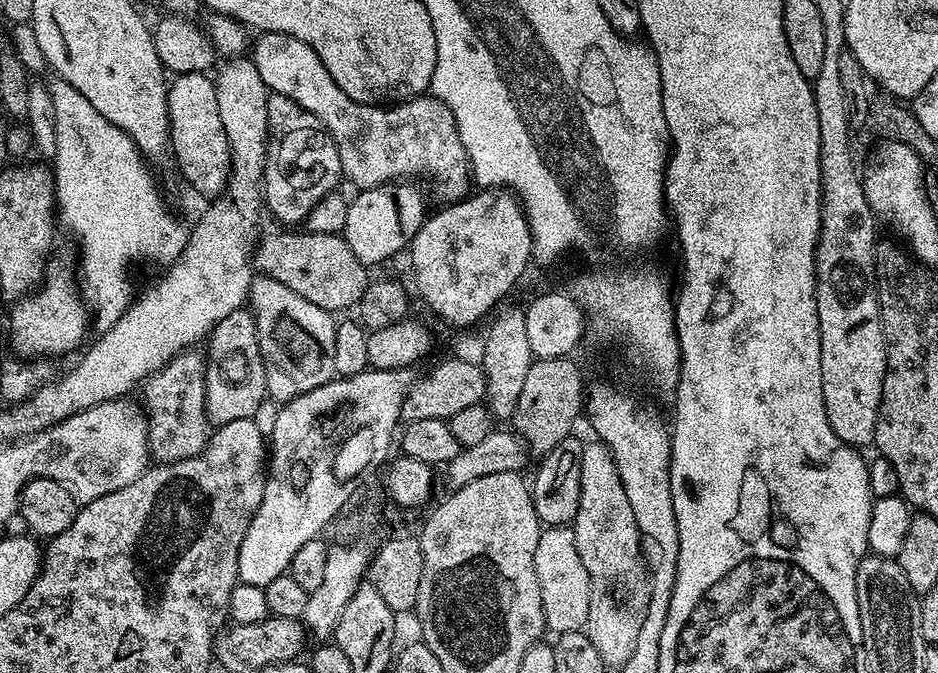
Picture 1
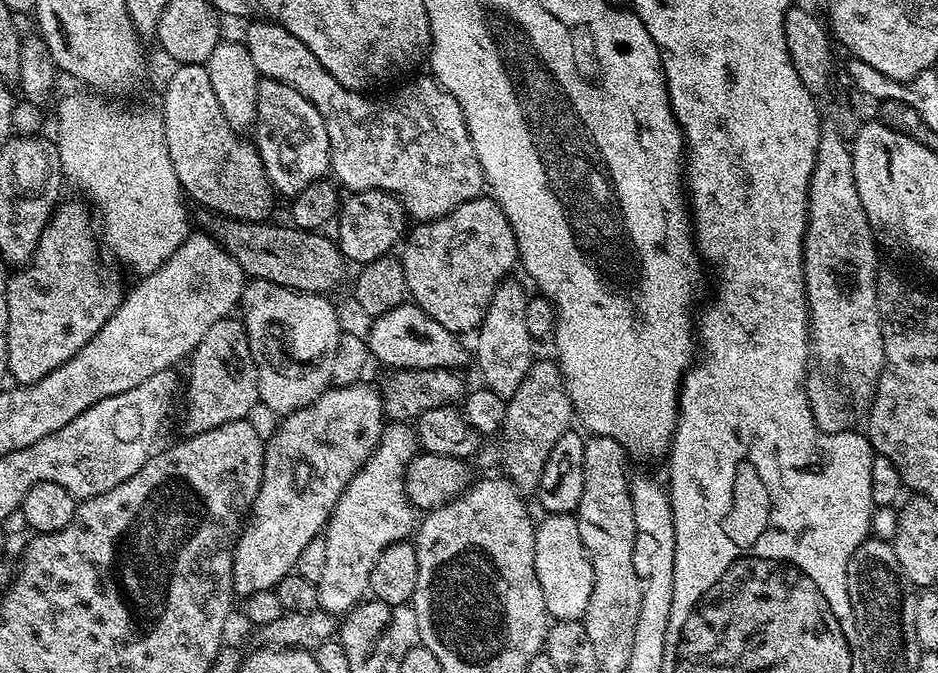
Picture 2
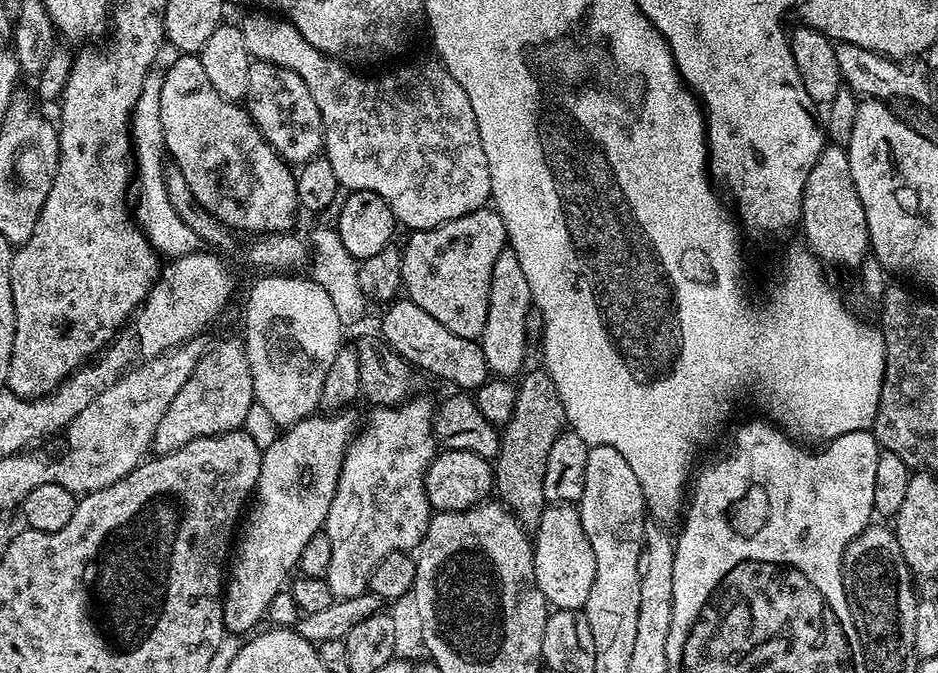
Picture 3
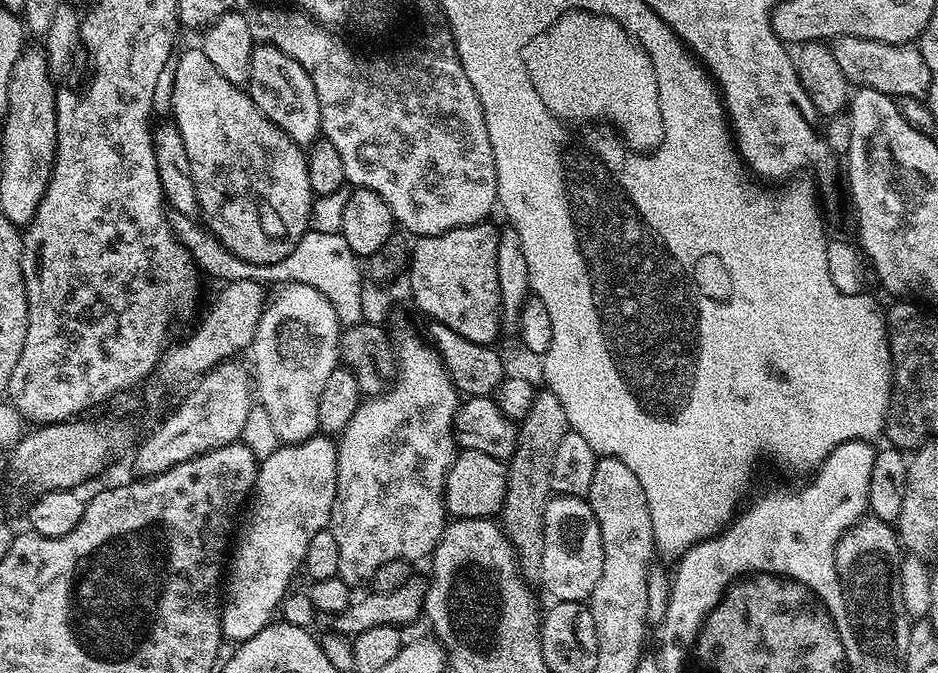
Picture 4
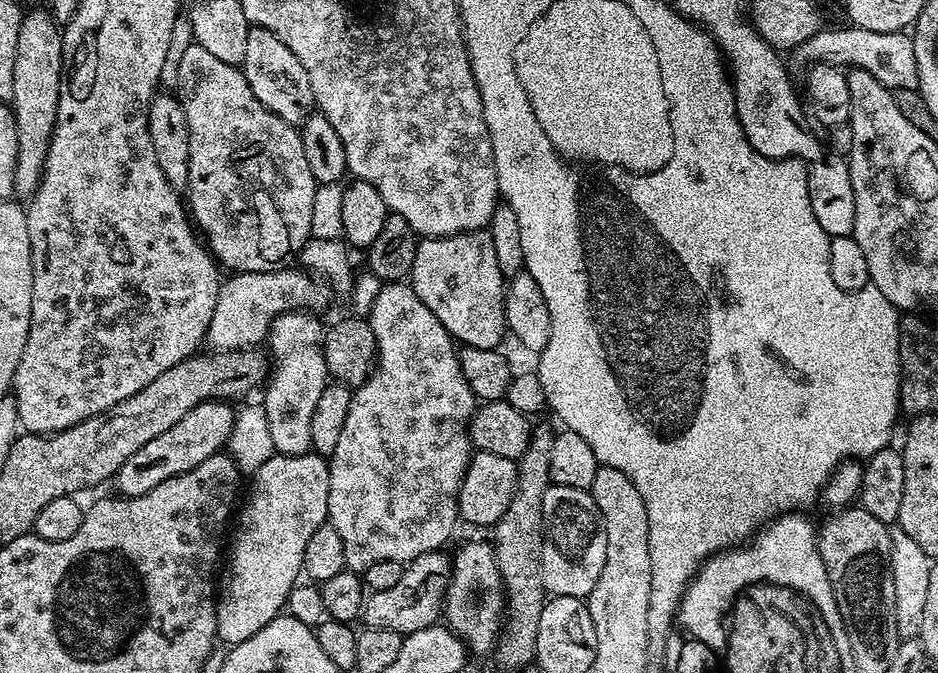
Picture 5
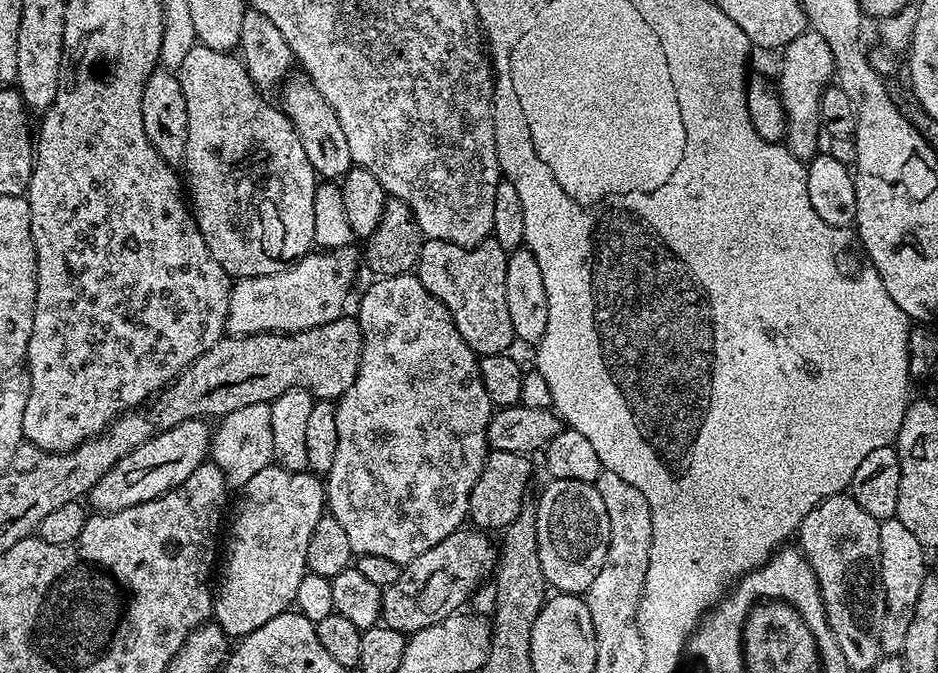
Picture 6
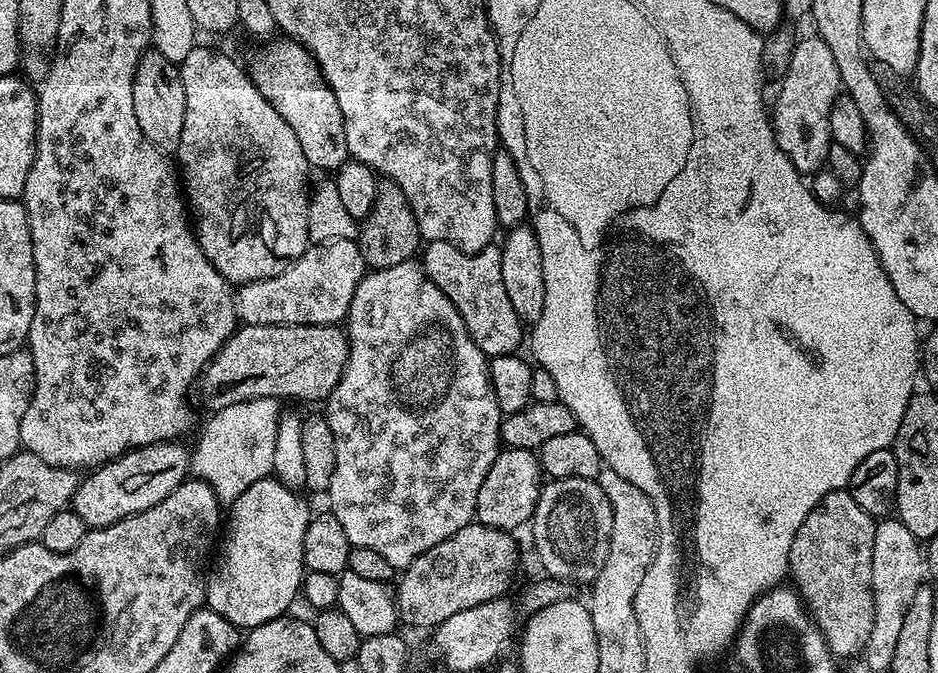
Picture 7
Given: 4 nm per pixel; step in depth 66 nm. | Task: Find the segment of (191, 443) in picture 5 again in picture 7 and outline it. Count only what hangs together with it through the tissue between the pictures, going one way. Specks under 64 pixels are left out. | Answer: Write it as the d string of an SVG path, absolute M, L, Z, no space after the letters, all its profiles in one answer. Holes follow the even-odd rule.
M179 441L151 444L134 448L107 464L99 465L87 473L76 487L71 507L86 522L89 530L105 528L122 518L130 518L148 510L182 484L190 472L191 453Z

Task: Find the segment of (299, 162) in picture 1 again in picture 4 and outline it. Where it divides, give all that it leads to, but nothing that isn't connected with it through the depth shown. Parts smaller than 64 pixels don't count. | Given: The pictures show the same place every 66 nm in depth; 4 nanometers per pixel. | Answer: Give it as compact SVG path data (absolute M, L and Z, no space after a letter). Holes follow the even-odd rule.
M256 44L253 47L246 91L252 104L258 106L258 110L262 110L262 114L266 114L266 118L295 144L311 146L321 135L320 103L314 82L310 82L310 74L306 74L306 70L302 70L294 58L282 54L282 50L269 44Z

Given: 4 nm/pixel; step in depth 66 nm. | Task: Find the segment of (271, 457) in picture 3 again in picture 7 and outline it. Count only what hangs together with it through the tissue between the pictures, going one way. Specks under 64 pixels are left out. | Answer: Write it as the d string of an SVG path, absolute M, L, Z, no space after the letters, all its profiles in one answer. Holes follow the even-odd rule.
M275 478L259 480L245 490L240 497L231 501L226 512L226 527L222 532L224 553L220 556L220 572L211 573L206 584L206 604L213 608L226 622L235 628L251 630L271 620L281 619L302 592L305 566L302 558L302 538L306 538L306 526L310 519L308 504L300 497L301 493L287 488Z

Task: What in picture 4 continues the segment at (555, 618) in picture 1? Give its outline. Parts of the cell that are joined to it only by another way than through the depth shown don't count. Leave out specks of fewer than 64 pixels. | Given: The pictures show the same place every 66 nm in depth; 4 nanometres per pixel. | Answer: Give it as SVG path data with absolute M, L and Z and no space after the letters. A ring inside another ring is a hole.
M551 495L546 502L546 522L544 523L544 549L542 550L542 570L539 583L553 597L553 601L587 601L591 597L594 586L602 578L602 530L598 530L598 520L594 518L594 510L582 496Z

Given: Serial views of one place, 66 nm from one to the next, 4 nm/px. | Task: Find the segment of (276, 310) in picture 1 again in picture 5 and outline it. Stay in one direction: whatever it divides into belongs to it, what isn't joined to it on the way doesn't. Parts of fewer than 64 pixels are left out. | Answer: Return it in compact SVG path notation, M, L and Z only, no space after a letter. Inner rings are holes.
M308 310L282 314L276 317L266 337L267 351L280 361L275 361L266 381L262 407L270 425L270 439L282 456L305 456L312 451L310 422L322 390L330 383L323 345L326 328L312 316L315 315Z

